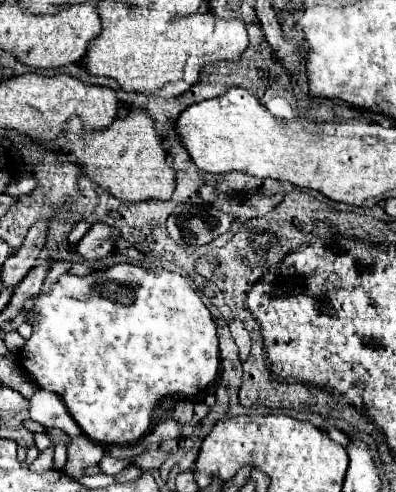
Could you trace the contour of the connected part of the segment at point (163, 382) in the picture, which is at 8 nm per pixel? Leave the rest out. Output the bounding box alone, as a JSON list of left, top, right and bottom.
[20,263,218,445]

